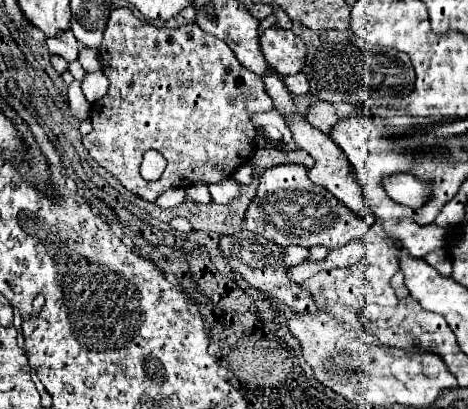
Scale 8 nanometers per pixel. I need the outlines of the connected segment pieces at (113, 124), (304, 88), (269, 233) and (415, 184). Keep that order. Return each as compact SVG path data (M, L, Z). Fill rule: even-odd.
M117 7L103 33L99 55L103 75L109 79L109 91L91 107L89 117L93 131L83 137L83 145L99 165L113 173L135 195L155 201L163 191L173 187L187 189L195 183L221 183L229 179L243 161L249 161L257 149L257 129L251 123L251 115L271 111L273 101L265 93L263 79L245 69L225 41L207 35L197 25L181 25L177 29L155 27L135 17L131 9ZM147 149L157 149L167 159L167 169L157 181L145 181L139 175L141 157Z
M297 73L297 75L289 75L289 77L283 77L287 89L293 93L293 95L307 95L309 93L309 85L307 85L307 77L305 73Z
M277 165L267 169L261 175L255 199L245 213L245 227L249 231L275 241L281 247L325 245L329 249L335 249L363 237L373 221L373 215L367 221L357 217L330 192L313 184L307 177L307 169L301 165Z
M391 175L383 179L383 187L389 197L393 197L397 203L409 205L413 209L419 209L429 195L427 183L411 177L411 175Z

